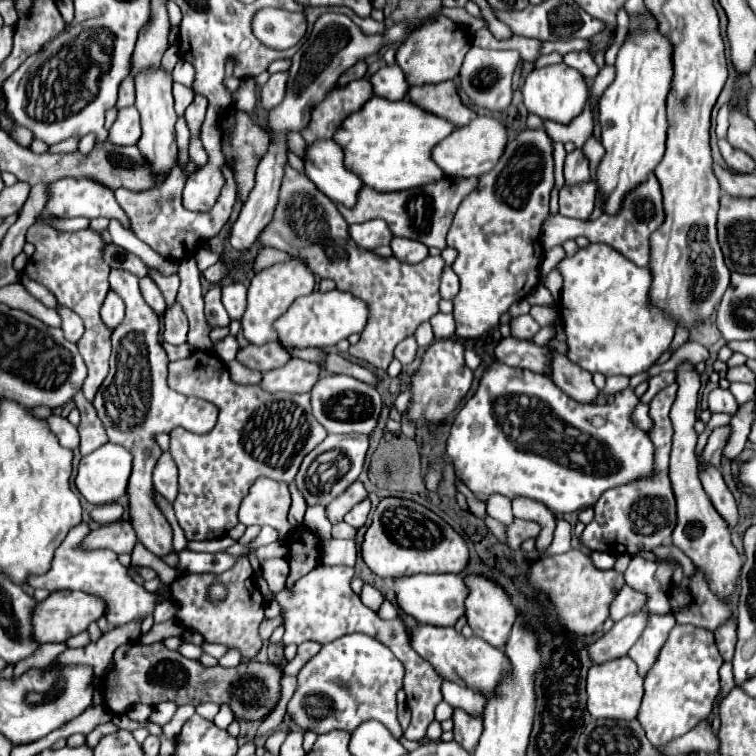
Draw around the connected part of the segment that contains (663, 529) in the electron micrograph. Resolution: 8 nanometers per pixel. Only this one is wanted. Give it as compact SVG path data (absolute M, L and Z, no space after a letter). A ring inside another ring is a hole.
M671 384L663 388L649 402L649 416L653 420L653 428L647 434L655 446L655 476L635 480L619 488L611 488L597 500L595 518L585 526L585 530L579 536L579 542L585 548L597 552L609 552L609 554L639 554L643 550L649 552L671 538L677 516L675 516L675 496L667 476L667 464L669 464L671 438L673 438L669 410L675 400L675 392L677 386Z

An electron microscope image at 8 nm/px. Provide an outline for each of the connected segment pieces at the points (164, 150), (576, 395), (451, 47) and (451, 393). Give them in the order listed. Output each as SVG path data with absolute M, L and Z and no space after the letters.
M161 66L147 68L147 70L139 72L139 76L135 78L135 104L141 114L141 128L143 128L143 136L139 138L137 146L143 152L143 156L147 158L147 162L151 162L155 174L171 172L171 168L175 166L175 158L177 158L177 142L175 142L177 114L173 110L171 86L173 86L173 76L171 76L171 72L163 70Z
M551 348L549 352L553 356L553 382L573 400L593 404L597 398L597 388L593 384L591 372L579 368L577 364L571 364L571 360L567 360L565 354L559 354Z
M443 16L443 20L435 20L435 24L427 24L427 28L419 28L419 32L411 32L397 48L397 64L405 74L409 86L419 84L435 84L443 80L453 80L459 74L463 64L463 56L471 48L471 34L461 26Z
M455 338L451 340L435 340L427 352L423 354L423 362L419 370L413 374L413 402L409 408L409 416L415 422L427 422L429 426L435 426L435 422L445 420L449 412L455 410L455 406L465 398L465 394L471 388L473 372L465 366L463 360L463 344Z

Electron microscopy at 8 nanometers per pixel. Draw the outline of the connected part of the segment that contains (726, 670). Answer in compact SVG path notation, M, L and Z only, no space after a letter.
M723 663L719 670L719 674L721 685L721 694L719 702L721 703L723 699L728 695L728 693L736 686L732 673L732 663Z

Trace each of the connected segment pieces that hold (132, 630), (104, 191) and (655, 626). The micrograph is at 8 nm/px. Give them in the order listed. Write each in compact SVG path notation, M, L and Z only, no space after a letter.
M133 620L131 624L105 632L97 642L91 642L85 648L65 650L55 662L89 664L95 668L97 676L105 676L111 670L111 660L113 660L115 648L119 648L125 642L135 642L139 636L141 636L141 620Z
M63 178L51 184L51 196L41 216L43 218L45 216L57 216L57 218L105 216L105 218L117 218L123 224L123 228L127 226L131 230L131 222L115 202L113 190L103 184L95 184L87 178L83 180Z
M649 614L649 622L647 628L643 632L643 636L637 640L635 648L629 650L629 658L635 660L639 674L645 678L647 672L651 670L651 664L655 664L663 644L667 642L667 636L671 632L671 628L675 626L675 618L673 614L665 614L665 616L657 616L657 614Z

